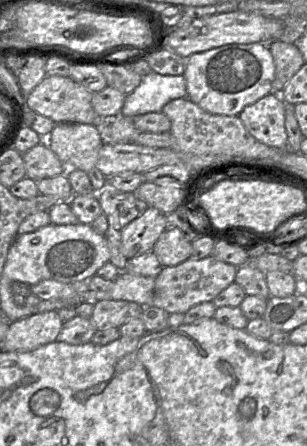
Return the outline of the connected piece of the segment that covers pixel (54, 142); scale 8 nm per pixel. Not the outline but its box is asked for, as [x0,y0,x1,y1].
[47,123,107,193]

